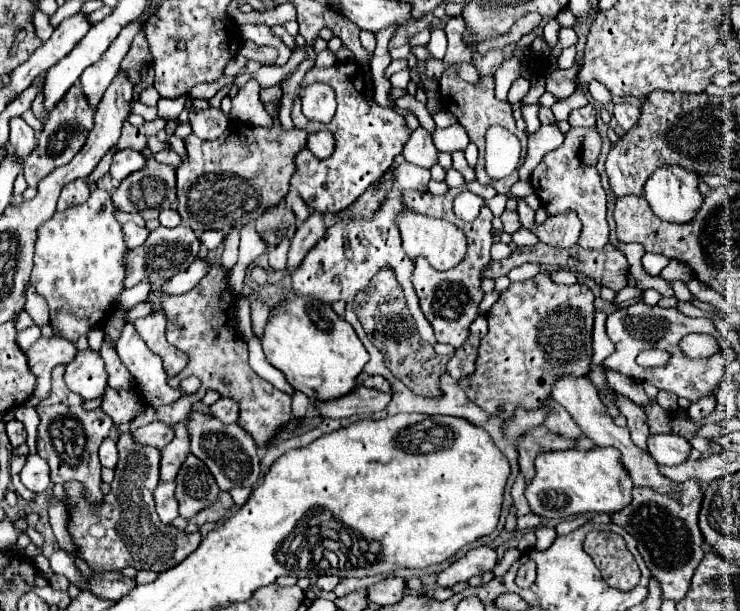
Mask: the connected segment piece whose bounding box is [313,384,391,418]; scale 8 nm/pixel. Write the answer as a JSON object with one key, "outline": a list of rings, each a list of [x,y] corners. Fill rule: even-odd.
{"outline":[[[365,386],[355,388],[349,396],[341,396],[341,400],[325,400],[313,402],[317,412],[327,418],[349,418],[349,416],[363,416],[371,412],[379,412],[389,402],[391,394],[383,394],[379,390],[369,390]]]}

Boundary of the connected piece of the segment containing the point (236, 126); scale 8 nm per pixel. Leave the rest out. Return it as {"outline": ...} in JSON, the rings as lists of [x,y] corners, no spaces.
{"outline":[[[264,104],[265,109],[273,116],[273,128],[253,128],[237,120],[229,122],[229,128],[219,136],[219,140],[201,140],[193,134],[185,138],[187,158],[177,166],[177,212],[183,224],[189,224],[197,236],[205,230],[229,232],[231,228],[241,228],[249,222],[255,222],[267,208],[275,206],[281,198],[287,196],[289,180],[295,172],[295,154],[305,148],[307,132],[301,128],[285,130],[279,122],[277,110],[279,104]]]}

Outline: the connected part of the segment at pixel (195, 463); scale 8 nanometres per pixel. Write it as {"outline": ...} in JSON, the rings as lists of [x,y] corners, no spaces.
{"outline":[[[191,454],[177,474],[175,498],[179,502],[179,514],[183,518],[193,518],[201,508],[211,506],[217,500],[217,494],[219,488],[209,468]]]}

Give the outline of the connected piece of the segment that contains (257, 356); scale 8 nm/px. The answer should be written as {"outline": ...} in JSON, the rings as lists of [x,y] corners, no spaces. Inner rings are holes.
{"outline":[[[253,334],[253,338],[251,338],[247,344],[249,344],[251,368],[253,368],[257,374],[261,374],[265,380],[273,382],[279,390],[283,390],[283,392],[287,392],[287,394],[293,394],[293,388],[289,386],[289,382],[285,380],[285,376],[265,360],[265,354],[263,354],[263,350],[261,350],[261,340]]]}

